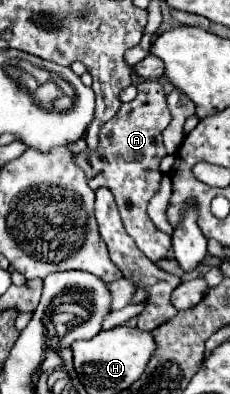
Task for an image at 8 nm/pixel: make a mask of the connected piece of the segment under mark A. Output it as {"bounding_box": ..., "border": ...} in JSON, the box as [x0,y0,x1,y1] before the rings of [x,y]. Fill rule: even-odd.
{"bounding_box":[73,80,171,262],"border":[[[145,80],[137,86],[135,100],[131,100],[129,104],[121,104],[117,114],[101,126],[97,148],[85,148],[83,152],[73,154],[73,162],[85,172],[87,182],[93,190],[111,190],[127,234],[135,240],[137,248],[153,262],[165,258],[167,250],[171,248],[171,238],[159,232],[145,212],[147,202],[153,198],[161,182],[159,162],[167,154],[165,148],[161,148],[161,132],[169,122],[171,114],[167,108],[163,86],[157,80]]]}

